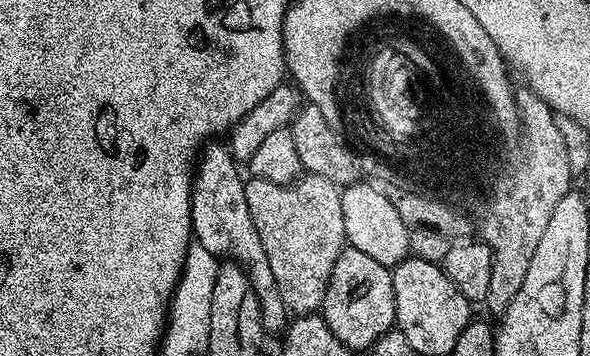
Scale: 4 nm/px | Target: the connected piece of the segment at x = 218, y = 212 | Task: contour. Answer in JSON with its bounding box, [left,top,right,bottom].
[192,140,290,331]

